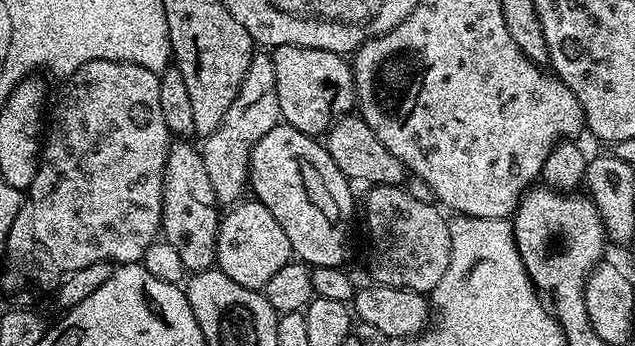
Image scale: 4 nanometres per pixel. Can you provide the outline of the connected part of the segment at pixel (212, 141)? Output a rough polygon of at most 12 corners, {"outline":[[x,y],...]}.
{"outline":[[253,53],[234,104],[203,139],[217,203],[249,185],[254,144],[281,125],[271,53]]}

